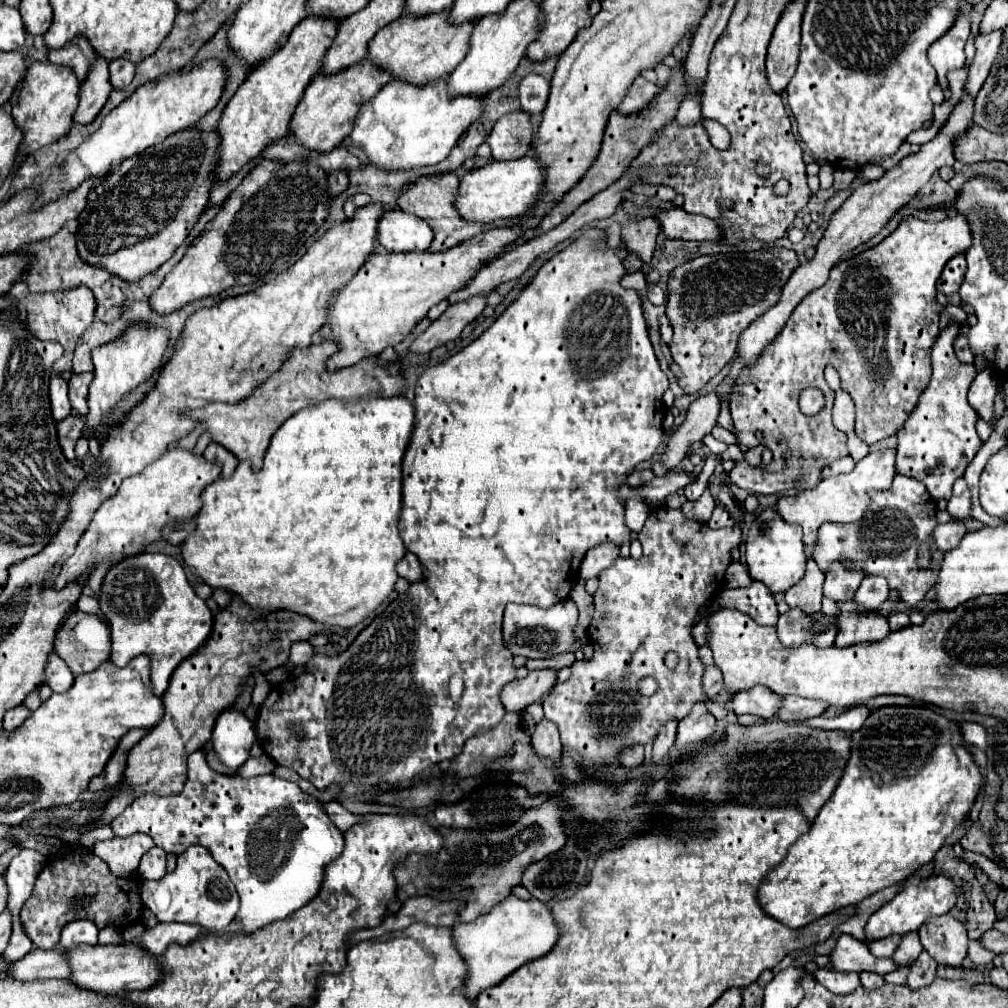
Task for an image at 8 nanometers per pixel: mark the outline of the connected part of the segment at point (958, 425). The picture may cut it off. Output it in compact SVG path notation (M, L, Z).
M949 322L937 338L931 352L931 382L919 396L919 402L903 428L897 432L897 472L923 482L935 500L951 498L953 482L965 474L967 464L983 444L975 430L979 416L967 402L967 392L977 376L977 368L973 364L959 362L953 350L959 328L961 326L957 322Z

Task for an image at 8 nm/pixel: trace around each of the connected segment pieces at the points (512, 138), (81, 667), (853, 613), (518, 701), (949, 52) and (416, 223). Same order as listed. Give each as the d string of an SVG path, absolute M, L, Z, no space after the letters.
M513 110L501 116L489 136L489 146L495 160L517 160L523 158L533 140L531 116L525 110Z
M73 612L57 634L55 652L75 676L91 672L109 660L111 632L97 614Z
M853 600L837 602L837 608L839 612L835 618L839 634L835 638L835 646L845 648L861 642L879 642L889 634L887 618L879 612L869 614L867 610L861 610Z
M533 670L527 678L517 678L501 690L501 704L505 712L521 712L529 704L539 702L555 686L555 670Z
M961 14L955 18L953 26L935 40L935 46L929 46L929 62L937 70L937 74L947 74L953 68L965 66L963 46L969 38L969 20Z
M387 210L379 218L377 240L387 252L423 252L431 246L433 230L415 214Z

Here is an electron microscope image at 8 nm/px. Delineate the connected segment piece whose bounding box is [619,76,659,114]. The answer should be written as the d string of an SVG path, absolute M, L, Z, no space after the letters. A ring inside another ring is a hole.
M637 76L635 82L631 84L631 88L627 90L627 96L623 98L619 112L621 114L633 114L639 112L647 102L651 102L651 98L655 98L657 94L657 86L653 82L647 82L643 76Z

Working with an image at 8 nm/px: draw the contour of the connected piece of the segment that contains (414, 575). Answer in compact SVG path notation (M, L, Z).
M407 552L401 558L401 562L397 562L397 574L403 576L403 578L407 578L409 582L421 580L421 564L419 564L417 556L411 554L411 552Z

